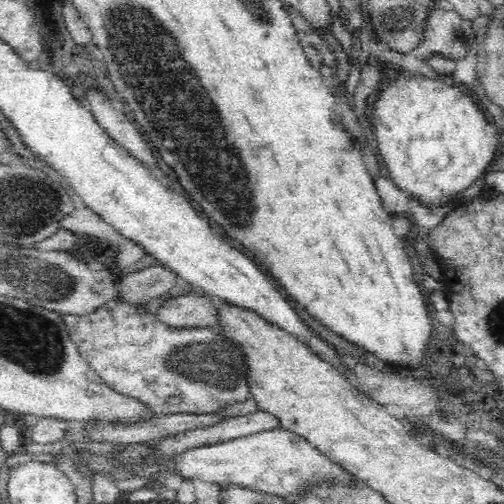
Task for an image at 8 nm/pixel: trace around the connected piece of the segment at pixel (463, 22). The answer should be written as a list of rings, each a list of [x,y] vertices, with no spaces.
[[[437,4],[430,10],[423,42],[432,55],[452,60],[466,58],[468,50],[480,43],[472,21],[462,18],[458,12],[443,4]]]

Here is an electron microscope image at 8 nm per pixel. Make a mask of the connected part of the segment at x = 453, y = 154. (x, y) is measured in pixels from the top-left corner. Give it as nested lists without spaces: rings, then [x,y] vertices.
[[[404,71],[379,91],[368,114],[386,176],[432,211],[459,205],[463,201],[458,202],[458,192],[486,174],[497,150],[500,130],[482,112],[474,96],[464,94],[460,85]]]

